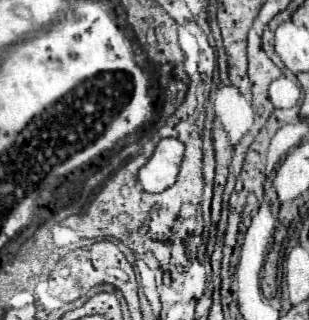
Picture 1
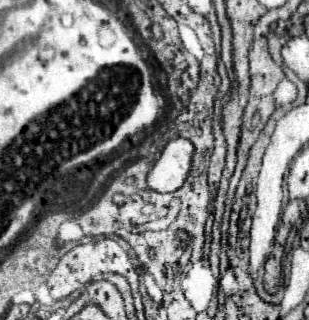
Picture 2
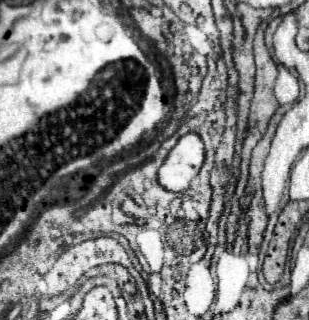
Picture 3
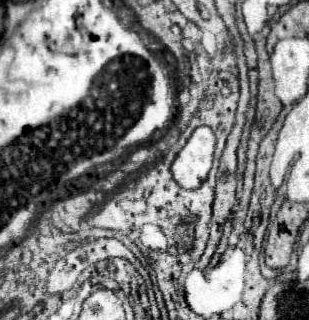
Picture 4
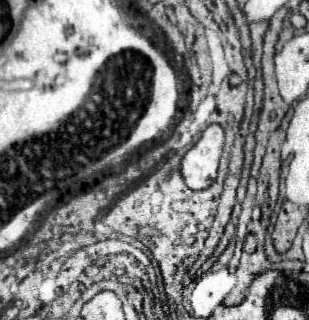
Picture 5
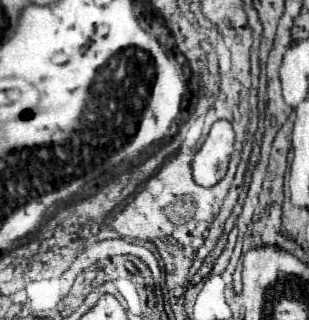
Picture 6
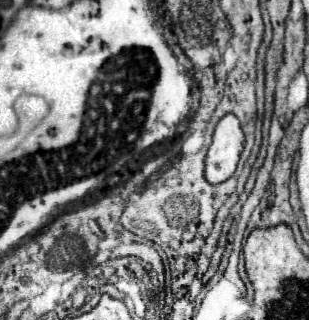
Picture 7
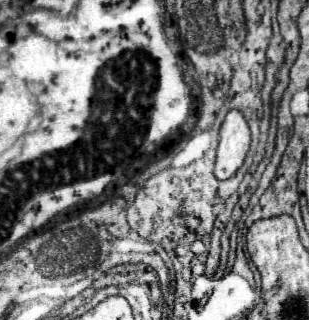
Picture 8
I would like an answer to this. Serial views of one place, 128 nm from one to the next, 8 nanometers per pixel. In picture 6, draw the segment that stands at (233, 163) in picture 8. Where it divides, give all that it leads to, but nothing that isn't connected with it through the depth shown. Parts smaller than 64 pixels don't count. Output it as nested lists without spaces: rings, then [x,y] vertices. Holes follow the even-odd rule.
[[[218,120],[202,148],[194,154],[192,176],[198,186],[214,186],[226,174],[234,146],[234,130],[228,120]]]

